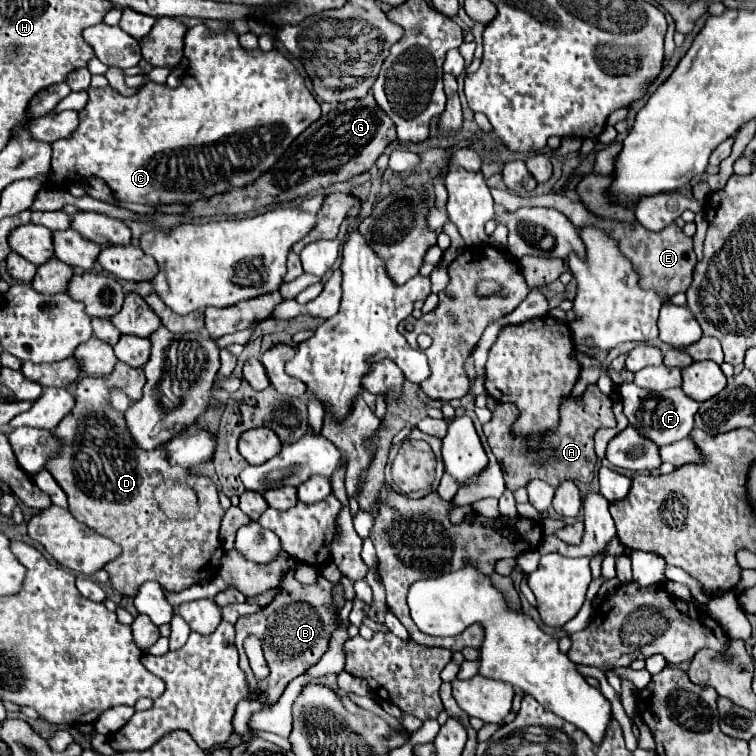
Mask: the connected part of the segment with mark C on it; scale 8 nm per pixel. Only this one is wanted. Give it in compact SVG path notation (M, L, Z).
M195 25L191 29L187 29L185 33L185 55L189 59L189 69L181 81L179 87L171 89L167 85L157 85L157 83L147 83L143 85L135 95L131 97L123 97L119 95L113 87L105 87L105 89L89 89L89 101L87 105L79 111L79 125L77 129L71 133L71 137L59 139L53 143L53 159L51 159L51 171L59 177L101 177L115 193L117 199L121 203L141 203L141 205L161 205L161 203L191 203L191 201L199 201L199 199L209 199L217 193L225 193L229 189L235 187L245 187L245 185L253 185L253 181L257 181L257 177L261 177L263 173L267 173L285 153L285 149L293 143L293 139L305 131L313 121L317 121L321 117L321 109L319 103L313 99L313 95L309 93L309 89L305 87L303 77L297 73L297 69L293 67L293 63L283 57L279 51L245 51L239 41L237 35L227 31L227 33L217 33L213 35L205 25Z

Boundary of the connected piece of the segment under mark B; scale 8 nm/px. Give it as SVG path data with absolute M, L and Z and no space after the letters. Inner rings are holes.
M295 563L283 575L281 589L277 589L275 599L269 605L265 605L261 609L261 613L253 613L249 617L241 617L235 623L235 629L237 629L237 641L235 641L235 645L237 645L239 655L241 655L241 669L245 673L247 685L253 691L253 697L243 699L237 705L237 711L235 711L235 717L233 717L233 727L235 727L235 733L239 737L253 735L253 729L249 727L249 719L255 713L259 713L263 709L269 709L273 703L277 703L277 699L283 695L287 683L291 679L299 677L301 673L305 673L309 667L313 667L325 655L325 651L329 649L331 635L341 627L339 611L337 611L335 601L333 601L333 589L335 589L335 585L331 581L327 581L323 575L319 575L317 583L303 585L303 583L299 583L295 579L297 567L299 567L299 563ZM249 635L259 637L261 643L263 643L265 661L267 661L267 665L271 669L271 673L269 673L269 677L265 681L257 681L253 677L251 667L249 667L249 659L245 655L245 649L243 649L243 641Z

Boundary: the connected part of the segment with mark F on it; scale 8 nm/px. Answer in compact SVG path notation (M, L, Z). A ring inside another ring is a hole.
M621 383L619 397L623 403L623 411L629 419L629 425L633 425L643 437L649 437L649 441L653 441L659 447L689 437L693 429L693 417L699 409L699 403L687 397L683 389L667 389L665 393L651 393L637 387L635 383Z

